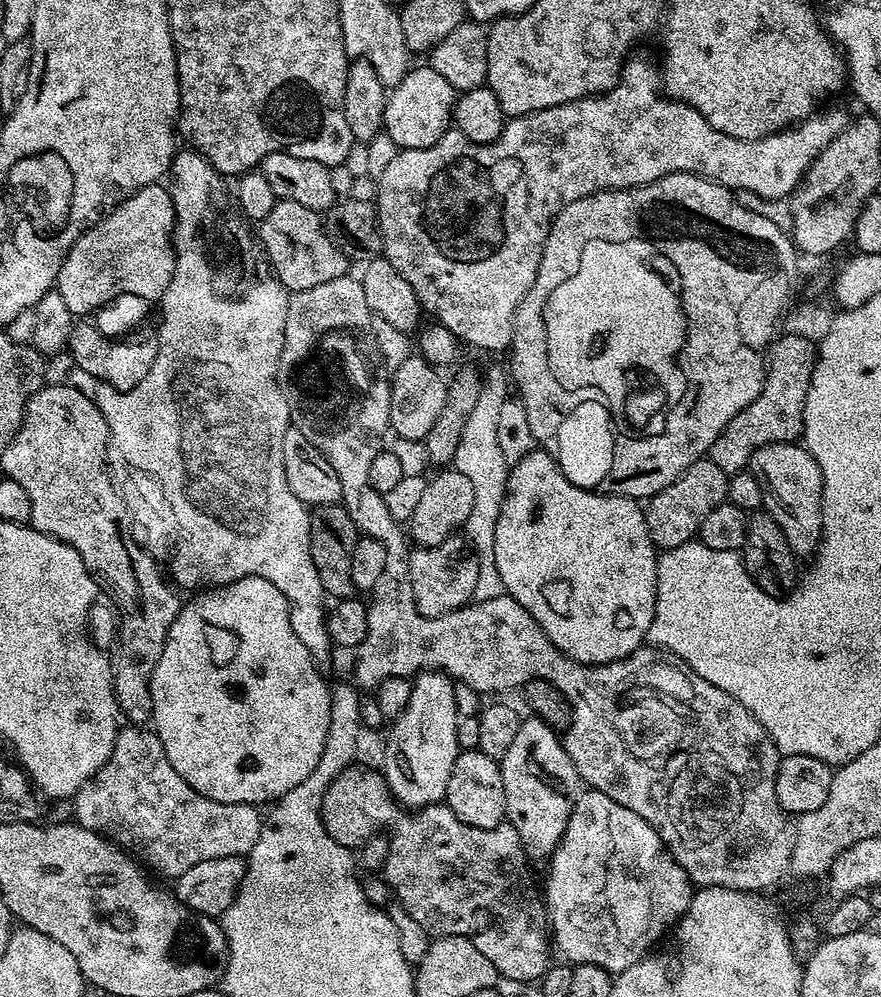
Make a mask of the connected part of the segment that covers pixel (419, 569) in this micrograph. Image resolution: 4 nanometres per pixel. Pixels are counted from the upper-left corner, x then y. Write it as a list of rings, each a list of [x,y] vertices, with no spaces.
[[[463,535],[451,536],[441,544],[416,546],[408,554],[408,573],[410,586],[414,586],[414,602],[424,616],[444,616],[447,612],[458,612],[473,599],[475,586],[478,583],[479,562],[477,555]]]

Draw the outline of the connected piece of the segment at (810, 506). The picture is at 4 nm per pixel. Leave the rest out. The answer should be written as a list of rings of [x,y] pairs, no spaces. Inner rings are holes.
[[[799,443],[767,444],[753,452],[750,471],[771,497],[767,501],[766,511],[774,518],[774,522],[778,522],[778,526],[782,526],[792,551],[800,558],[811,557],[820,544],[822,530],[824,483],[818,462],[814,462],[807,448]]]

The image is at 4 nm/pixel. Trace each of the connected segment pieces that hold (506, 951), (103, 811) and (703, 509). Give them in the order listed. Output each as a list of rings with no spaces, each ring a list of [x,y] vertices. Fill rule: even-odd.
[[[349,766],[342,774],[338,774],[338,778],[334,778],[334,782],[330,782],[330,786],[324,795],[324,807],[322,815],[324,817],[324,825],[330,834],[330,838],[334,838],[334,842],[338,842],[342,846],[359,850],[364,843],[372,836],[380,833],[387,834],[389,840],[389,854],[386,855],[386,862],[382,869],[382,877],[386,884],[392,888],[392,895],[398,901],[399,907],[406,910],[406,914],[410,914],[410,918],[414,918],[414,922],[419,922],[429,937],[439,938],[442,936],[464,936],[468,940],[474,942],[474,946],[478,946],[478,951],[492,963],[497,977],[508,980],[532,980],[539,981],[544,971],[550,967],[550,959],[548,960],[548,944],[550,948],[550,921],[548,919],[548,909],[546,901],[542,895],[538,884],[532,881],[532,872],[528,855],[524,853],[522,846],[522,838],[518,838],[518,830],[514,830],[514,826],[510,823],[499,824],[493,828],[479,828],[478,826],[470,826],[466,822],[462,822],[455,814],[454,810],[448,808],[447,803],[441,802],[431,804],[425,808],[418,808],[411,812],[405,810],[393,796],[388,783],[384,781],[383,775],[379,771],[376,772],[372,768],[356,768],[357,766]]]
[[[148,726],[121,727],[116,734],[116,745],[110,754],[110,758],[76,791],[74,803],[76,803],[75,823],[80,824],[86,830],[99,832],[101,836],[108,837],[113,844],[135,857],[145,869],[151,870],[153,873],[155,873],[154,871],[161,872],[162,875],[169,876],[169,878],[186,874],[186,870],[190,870],[190,866],[198,866],[198,862],[207,862],[209,858],[247,857],[248,851],[254,846],[254,842],[258,842],[262,823],[261,809],[255,804],[223,804],[216,802],[214,798],[206,798],[202,794],[198,794],[198,790],[194,790],[194,786],[190,786],[190,782],[186,782],[186,778],[182,778],[182,774],[178,774],[178,770],[174,770],[174,766],[170,766],[170,758],[166,758],[166,750],[162,746],[162,742],[156,736],[155,731]]]
[[[707,458],[694,462],[690,470],[670,482],[666,490],[658,490],[658,494],[647,497],[643,505],[646,526],[650,530],[650,538],[656,543],[657,549],[667,550],[674,546],[689,543],[699,533],[706,514],[714,510],[714,506],[725,503],[728,499],[728,477],[714,462]]]

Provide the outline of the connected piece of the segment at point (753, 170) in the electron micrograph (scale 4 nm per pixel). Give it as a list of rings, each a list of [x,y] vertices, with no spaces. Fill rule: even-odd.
[[[629,58],[624,61],[624,67],[620,70],[620,79],[607,92],[601,92],[599,96],[587,96],[581,100],[566,102],[562,106],[527,112],[524,116],[511,117],[505,123],[500,137],[494,142],[475,144],[465,138],[461,132],[449,130],[445,136],[438,138],[438,142],[434,142],[434,146],[397,151],[396,157],[390,161],[390,166],[386,166],[386,171],[378,178],[377,184],[380,185],[376,188],[376,196],[374,195],[376,213],[380,219],[380,229],[384,239],[383,259],[388,260],[390,266],[394,266],[394,270],[398,270],[402,278],[406,278],[406,282],[410,282],[410,290],[414,290],[421,309],[427,315],[429,312],[435,323],[453,332],[457,341],[464,343],[465,340],[470,347],[481,348],[484,352],[500,352],[503,348],[505,351],[512,342],[512,327],[516,321],[518,306],[522,298],[526,298],[530,286],[534,286],[534,278],[542,262],[542,250],[550,234],[550,226],[556,215],[566,206],[570,206],[570,202],[578,202],[578,198],[586,198],[595,192],[611,192],[614,188],[637,188],[639,184],[649,184],[666,174],[675,172],[692,172],[695,176],[704,176],[724,188],[744,189],[752,191],[764,200],[783,201],[796,191],[796,185],[803,180],[804,173],[814,162],[814,158],[818,158],[818,154],[822,154],[822,150],[826,150],[826,146],[830,146],[830,142],[838,138],[838,134],[842,134],[842,130],[848,125],[849,113],[844,113],[840,108],[827,108],[813,112],[800,124],[786,128],[783,132],[777,132],[774,136],[765,136],[763,140],[739,140],[714,130],[714,126],[710,126],[710,122],[706,122],[706,118],[702,118],[702,114],[698,114],[698,110],[694,110],[690,105],[680,100],[668,99],[662,91],[662,81],[655,63]]]

